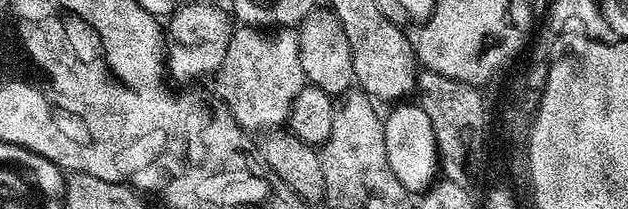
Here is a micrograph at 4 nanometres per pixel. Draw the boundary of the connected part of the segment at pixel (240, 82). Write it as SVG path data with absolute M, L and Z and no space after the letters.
M236 26L229 49L225 49L225 61L221 61L213 79L218 102L223 103L248 132L256 133L262 127L282 128L289 117L293 97L297 97L305 85L298 34L291 29Z

